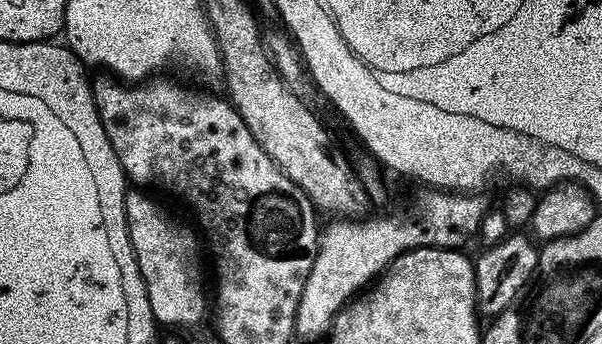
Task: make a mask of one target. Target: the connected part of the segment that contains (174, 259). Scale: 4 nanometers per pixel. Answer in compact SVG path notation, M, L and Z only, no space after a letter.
M142 188L127 189L126 223L128 240L148 292L148 304L152 304L154 320L162 328L198 326L208 318L202 262L198 259L199 235L194 235L184 223L177 222L156 199L146 194L149 193Z

